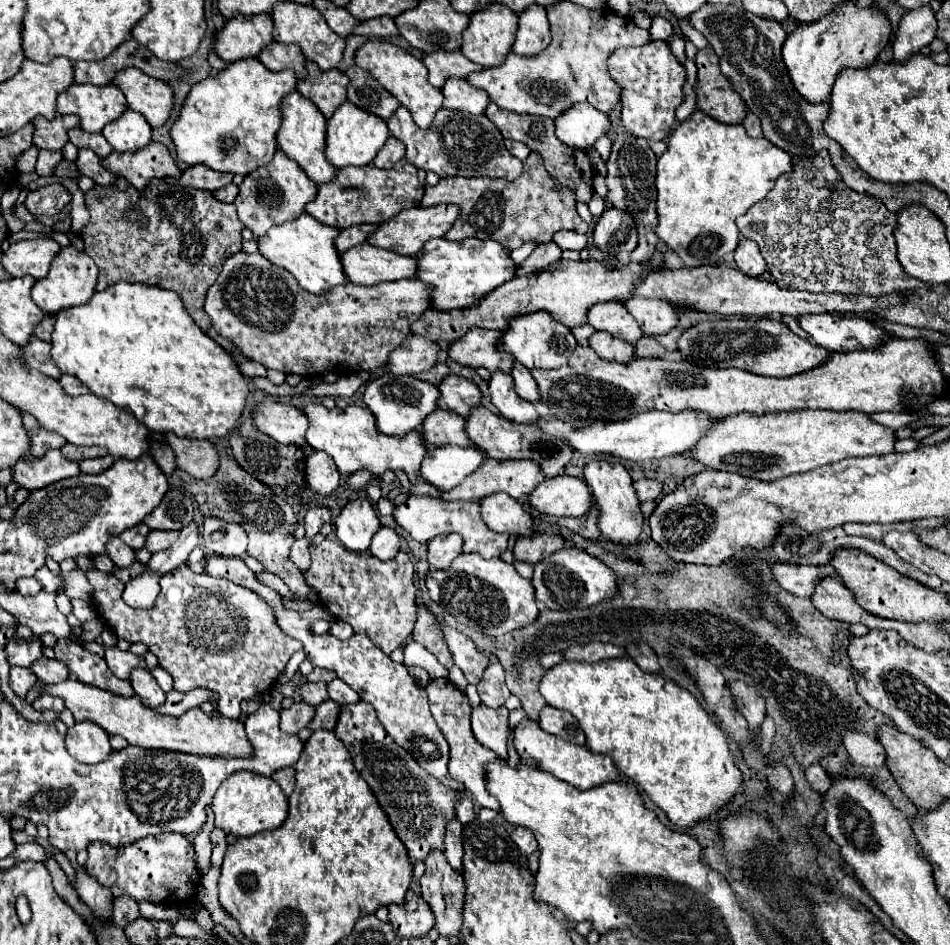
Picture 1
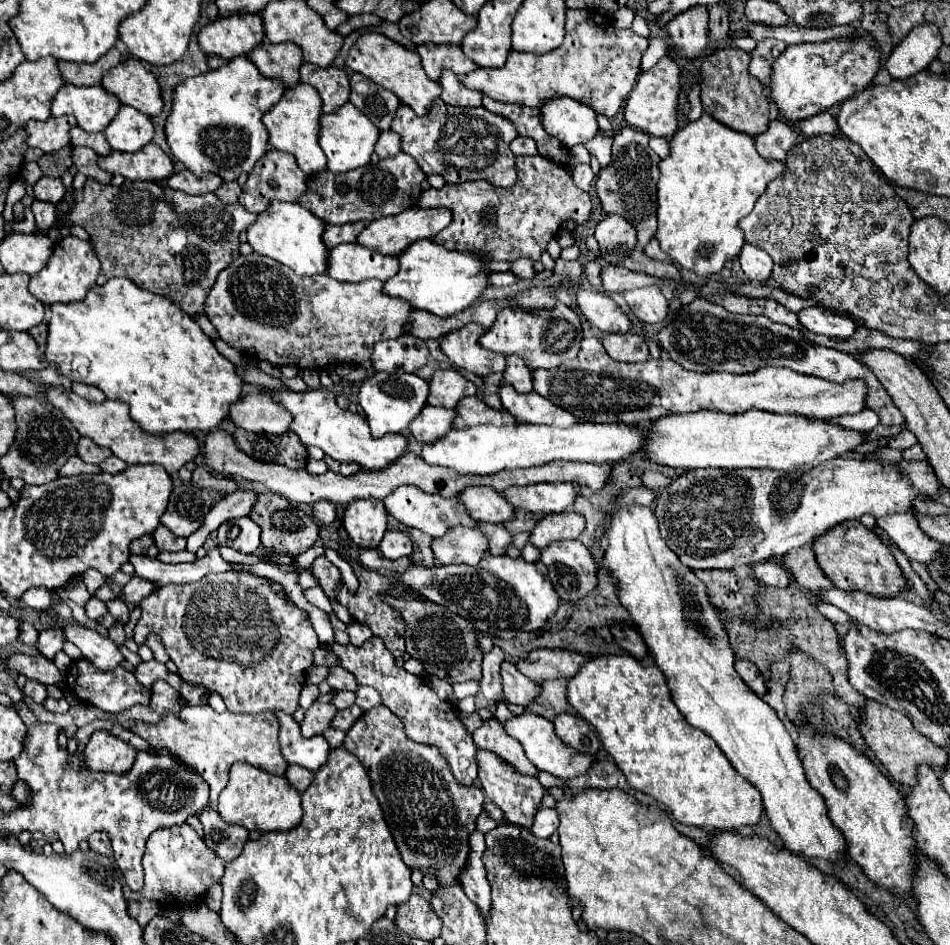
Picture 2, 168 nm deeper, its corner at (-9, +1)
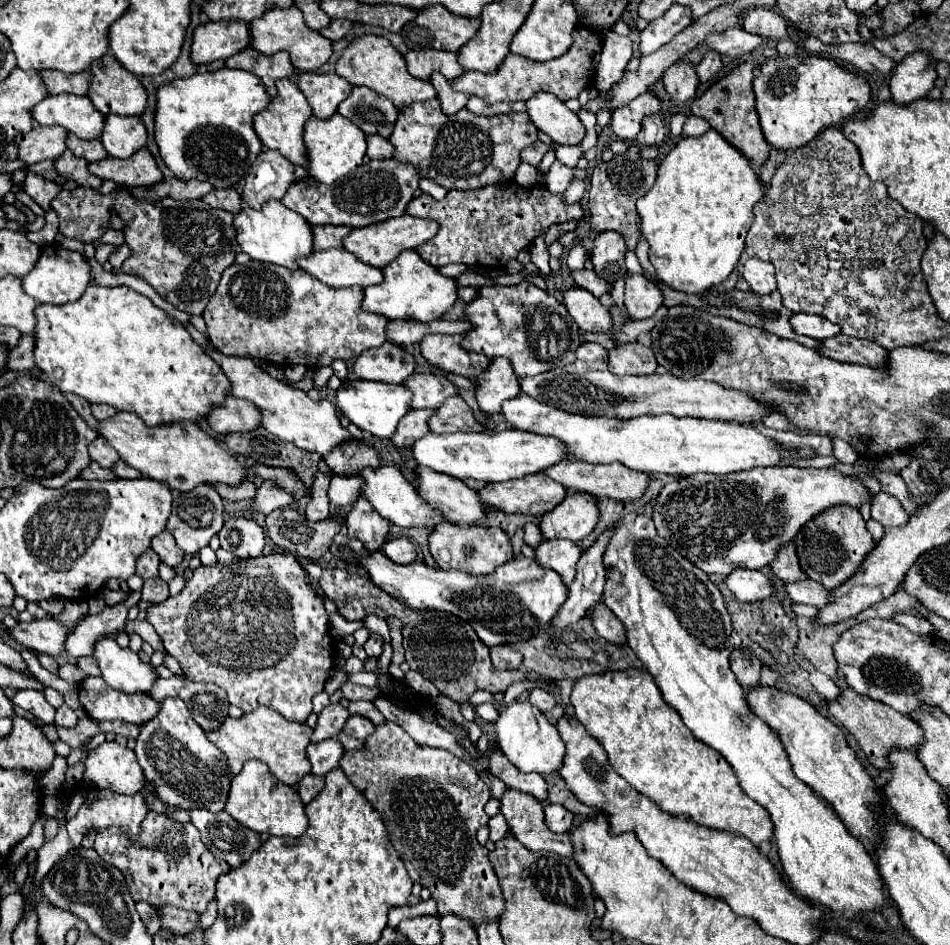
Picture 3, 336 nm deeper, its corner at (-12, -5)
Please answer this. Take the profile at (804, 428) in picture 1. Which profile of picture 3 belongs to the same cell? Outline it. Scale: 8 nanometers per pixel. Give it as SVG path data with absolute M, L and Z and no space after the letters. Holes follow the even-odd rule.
M518 395L502 405L506 421L522 431L552 435L560 439L574 459L588 463L622 463L628 469L644 473L694 475L694 473L734 473L766 465L780 465L784 459L812 459L816 451L810 447L790 449L762 435L752 425L732 425L724 421L672 417L672 415L642 415L636 419L606 419L572 415L548 407L528 395Z

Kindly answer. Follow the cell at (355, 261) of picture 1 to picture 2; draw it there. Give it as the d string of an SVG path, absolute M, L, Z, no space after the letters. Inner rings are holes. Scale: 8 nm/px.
M359 243L339 245L327 253L327 275L335 281L387 281L397 275L397 257L375 253Z

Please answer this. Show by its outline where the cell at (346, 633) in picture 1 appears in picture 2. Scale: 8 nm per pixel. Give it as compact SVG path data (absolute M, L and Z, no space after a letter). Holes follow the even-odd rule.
M357 621L347 625L347 633L351 637L351 645L363 645L367 639L373 637L373 631L367 625L361 625Z

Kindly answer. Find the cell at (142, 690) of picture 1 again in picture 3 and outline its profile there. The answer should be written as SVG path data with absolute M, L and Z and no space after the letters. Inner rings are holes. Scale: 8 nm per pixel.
M168 697L160 703L158 715L144 723L134 749L138 763L144 771L144 777L154 783L156 795L168 805L178 805L186 811L190 809L208 809L222 811L230 779L222 775L218 761L224 761L220 749L206 739L204 729L192 719L186 703L178 697Z

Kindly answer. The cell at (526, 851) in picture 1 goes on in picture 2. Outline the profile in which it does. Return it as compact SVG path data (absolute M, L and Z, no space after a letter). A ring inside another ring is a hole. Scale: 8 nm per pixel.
M541 807L535 815L535 823L531 827L533 835L541 837L541 839L549 839L559 827L559 813L555 809L545 809Z

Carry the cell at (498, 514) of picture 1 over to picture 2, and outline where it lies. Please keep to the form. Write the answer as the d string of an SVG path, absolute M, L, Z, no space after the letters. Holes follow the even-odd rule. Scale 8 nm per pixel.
M465 487L457 499L463 503L465 511L475 521L485 523L503 523L513 517L513 507L505 501L505 497L499 491L493 491L493 487Z

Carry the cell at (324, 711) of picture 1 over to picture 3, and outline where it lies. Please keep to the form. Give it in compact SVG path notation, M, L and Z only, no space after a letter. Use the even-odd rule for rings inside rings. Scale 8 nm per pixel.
M352 715L346 725L344 725L344 733L346 735L352 735L356 739L366 739L368 735L374 733L374 725L366 719L366 717L360 717L360 715Z

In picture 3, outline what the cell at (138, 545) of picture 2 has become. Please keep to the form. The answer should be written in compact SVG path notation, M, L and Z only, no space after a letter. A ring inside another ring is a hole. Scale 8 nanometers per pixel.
M148 549L136 561L136 575L142 577L142 579L156 577L158 575L158 565L160 565L160 557L156 557L156 553L152 549Z

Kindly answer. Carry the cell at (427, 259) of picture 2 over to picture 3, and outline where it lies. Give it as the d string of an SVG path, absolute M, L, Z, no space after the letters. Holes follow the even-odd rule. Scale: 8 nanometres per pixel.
M406 249L384 269L384 281L364 289L364 311L380 313L388 319L416 319L416 321L434 321L440 319L448 309L458 301L458 281L454 277L442 275L436 267L428 265L414 249Z

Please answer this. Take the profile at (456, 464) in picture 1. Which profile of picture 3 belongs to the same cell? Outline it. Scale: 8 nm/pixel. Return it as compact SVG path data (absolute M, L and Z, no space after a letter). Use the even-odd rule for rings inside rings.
M520 429L498 433L452 433L452 435L428 433L412 445L412 453L418 465L430 467L456 479L474 477L486 483L500 483L530 473L540 473L564 459L572 459L568 455L568 449L562 449L556 437L540 437L536 433L524 433Z

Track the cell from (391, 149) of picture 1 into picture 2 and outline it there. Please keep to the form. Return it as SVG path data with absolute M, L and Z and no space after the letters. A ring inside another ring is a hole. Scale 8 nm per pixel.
M383 131L381 135L379 135L379 141L375 143L375 153L381 157L381 159L385 159L385 157L393 157L393 155L397 155L397 153L401 153L401 139L399 139L399 135L397 133L393 133L393 131Z

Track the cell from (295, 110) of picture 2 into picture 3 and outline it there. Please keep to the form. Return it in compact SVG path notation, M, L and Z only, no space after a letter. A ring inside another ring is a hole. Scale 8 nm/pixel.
M278 79L276 87L278 95L270 101L268 109L260 111L254 117L254 131L264 147L280 151L288 161L308 171L308 149L304 149L304 121L312 117L312 109L308 105L308 99L304 97L304 93L300 93L298 85L292 79Z

